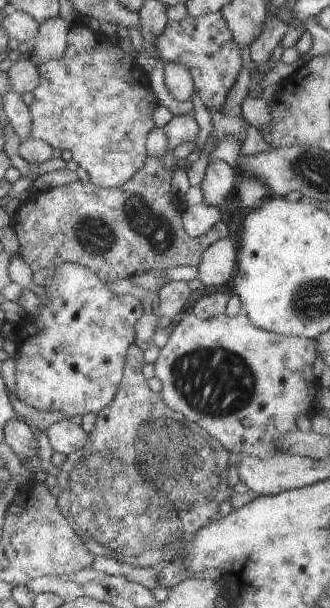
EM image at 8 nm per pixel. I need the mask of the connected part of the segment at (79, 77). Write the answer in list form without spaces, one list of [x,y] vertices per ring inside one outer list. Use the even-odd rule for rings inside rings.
[[[70,26],[70,32],[67,36],[67,49],[63,57],[55,58],[55,60],[47,60],[37,62],[37,74],[39,74],[39,86],[33,88],[34,101],[29,106],[31,112],[31,139],[42,140],[51,146],[51,148],[59,148],[59,150],[68,150],[73,156],[72,161],[76,162],[90,176],[90,182],[102,188],[116,188],[122,186],[129,178],[135,175],[135,172],[143,167],[147,158],[145,150],[145,140],[147,140],[148,131],[154,126],[152,113],[159,106],[160,102],[153,93],[149,84],[149,75],[136,62],[136,58],[131,54],[124,52],[117,43],[111,43],[103,32],[93,32],[87,26]]]

